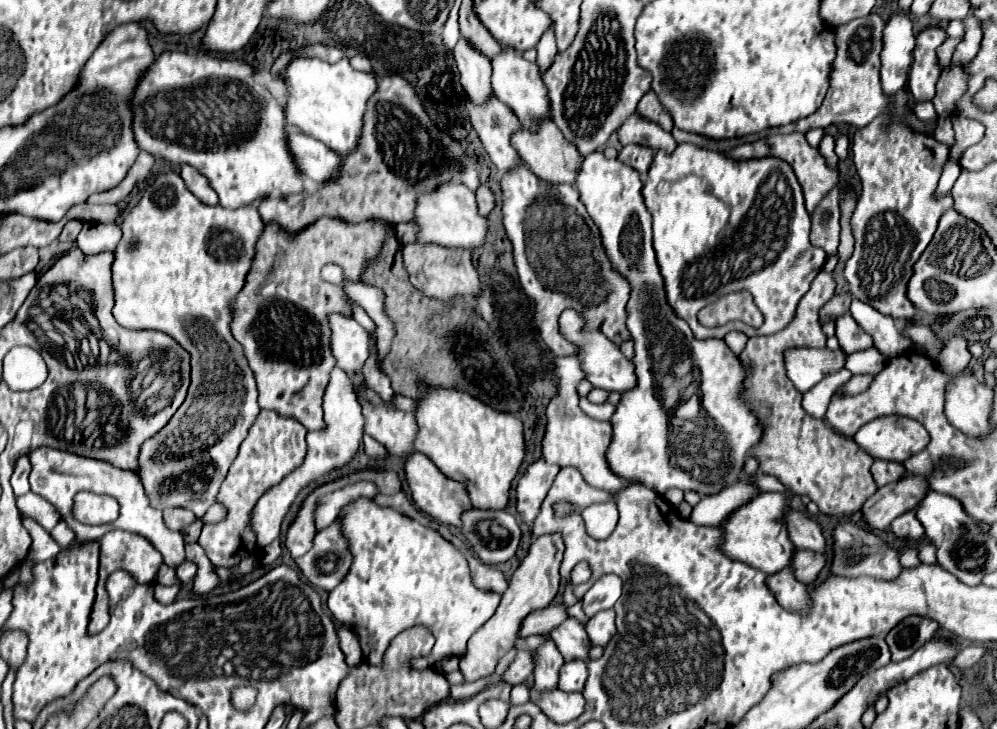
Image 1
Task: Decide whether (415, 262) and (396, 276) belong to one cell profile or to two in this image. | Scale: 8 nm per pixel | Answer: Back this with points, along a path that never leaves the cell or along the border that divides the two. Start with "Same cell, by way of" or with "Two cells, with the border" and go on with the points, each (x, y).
Two cells, with the border (403, 245), (404, 268), (408, 271), (413, 287), (416, 287), (426, 296), (438, 300), (448, 301), (453, 299), (453, 297), (463, 296), (472, 301)

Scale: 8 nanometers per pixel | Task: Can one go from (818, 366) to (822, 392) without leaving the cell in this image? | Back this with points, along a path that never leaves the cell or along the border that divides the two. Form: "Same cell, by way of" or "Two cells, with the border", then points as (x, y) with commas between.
Two cells, with the border (802, 395), (825, 377), (845, 367)

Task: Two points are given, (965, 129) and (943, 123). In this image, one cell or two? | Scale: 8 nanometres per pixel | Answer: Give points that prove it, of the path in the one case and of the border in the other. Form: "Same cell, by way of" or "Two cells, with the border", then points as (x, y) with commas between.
Two cells, with the border (951, 117), (953, 129), (955, 132), (955, 142), (953, 147), (951, 147)

